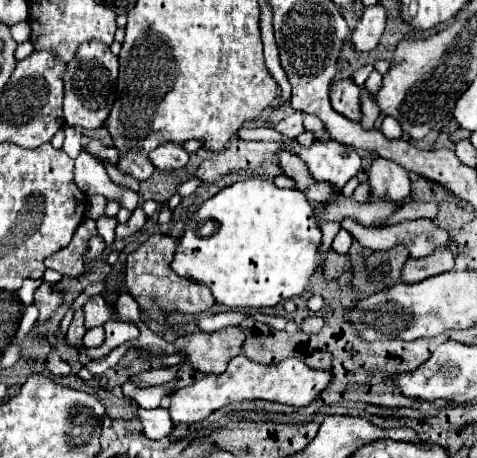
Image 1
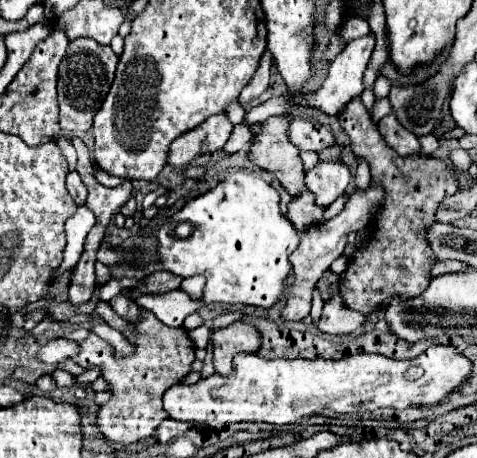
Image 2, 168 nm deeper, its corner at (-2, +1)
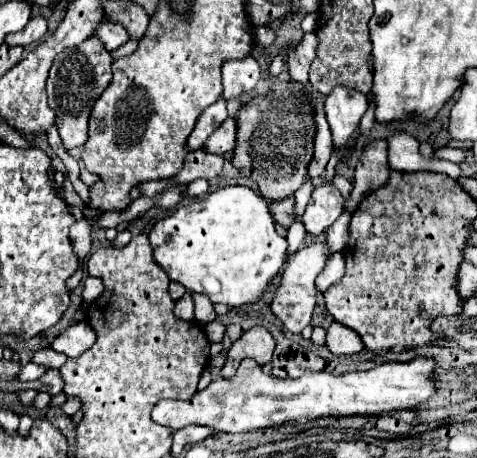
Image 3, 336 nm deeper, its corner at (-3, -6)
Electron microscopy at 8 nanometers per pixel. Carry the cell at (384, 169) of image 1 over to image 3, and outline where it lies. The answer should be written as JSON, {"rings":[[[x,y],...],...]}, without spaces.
{"rings":[[[308,241],[306,247],[292,253],[284,265],[280,287],[272,301],[272,313],[284,323],[284,327],[292,333],[302,333],[302,329],[312,321],[312,311],[316,305],[316,277],[324,271],[328,259],[332,257],[326,241]]]}

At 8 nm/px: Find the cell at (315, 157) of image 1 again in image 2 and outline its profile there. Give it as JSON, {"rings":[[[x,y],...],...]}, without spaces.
{"rings":[[[319,162],[307,172],[305,186],[309,192],[313,192],[315,204],[319,208],[327,208],[347,190],[349,180],[349,168],[343,162]]]}

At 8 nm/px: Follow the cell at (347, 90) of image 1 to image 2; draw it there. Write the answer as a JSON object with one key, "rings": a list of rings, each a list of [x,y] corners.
{"rings":[[[361,100],[347,104],[347,108],[339,114],[339,122],[351,140],[353,154],[369,164],[371,182],[381,186],[385,192],[385,200],[371,222],[373,228],[369,228],[369,244],[359,246],[351,254],[347,270],[339,282],[343,304],[361,314],[371,314],[385,308],[393,296],[409,300],[423,294],[429,286],[431,266],[437,262],[437,256],[429,246],[427,232],[429,226],[435,224],[435,212],[443,198],[453,196],[459,190],[459,180],[455,170],[439,158],[425,154],[401,158],[395,154],[379,136],[379,130],[371,122]]]}

